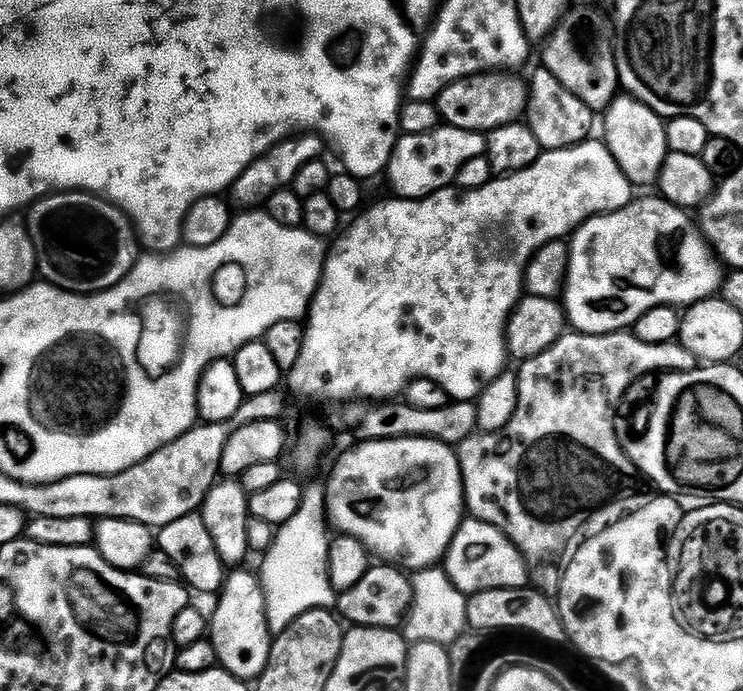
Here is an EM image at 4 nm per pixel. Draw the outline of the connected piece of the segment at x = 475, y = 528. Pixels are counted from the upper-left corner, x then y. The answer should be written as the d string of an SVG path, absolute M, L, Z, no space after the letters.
M475 518L465 519L461 523L448 548L448 555L442 561L442 567L456 589L465 594L499 588L523 588L530 580L524 556L512 544L508 535L500 532L493 524Z

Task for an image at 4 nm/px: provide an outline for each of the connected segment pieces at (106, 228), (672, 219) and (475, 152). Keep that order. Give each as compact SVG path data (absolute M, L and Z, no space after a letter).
M57 192L37 200L28 214L26 227L34 242L39 275L67 292L105 292L130 274L141 255L132 221L103 196L91 192Z
M653 194L653 196L646 197L645 200L640 200L640 198L633 199L632 203L625 206L622 210L607 212L604 216L593 216L592 219L581 224L570 240L568 282L564 285L562 293L562 303L566 313L567 323L575 331L585 336L601 336L602 334L623 332L631 329L638 322L638 318L642 318L642 314L646 314L655 308L675 308L680 310L685 306L697 304L699 300L713 299L721 291L726 279L726 272L712 245L708 243L708 237L700 231L699 223L693 217L691 220L688 216L691 215L685 209L678 207L677 204L671 204L669 200L663 199L659 195Z
M441 126L430 134L401 135L386 169L388 184L401 200L421 200L449 187L455 181L458 170L462 170L470 158L478 158L485 155L485 152L486 136L483 132Z

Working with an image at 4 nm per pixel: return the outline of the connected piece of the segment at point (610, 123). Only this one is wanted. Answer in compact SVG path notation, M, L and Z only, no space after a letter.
M620 94L603 113L602 119L604 119L603 143L608 145L610 154L614 154L622 174L626 174L626 178L633 186L655 185L660 179L660 171L669 154L664 129L665 117L650 110L650 106L638 102L634 97Z

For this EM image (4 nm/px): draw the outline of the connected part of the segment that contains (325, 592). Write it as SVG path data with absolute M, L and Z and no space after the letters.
M305 498L298 514L290 518L290 522L279 525L275 529L272 545L267 552L263 553L264 560L258 567L260 577L260 586L264 591L264 601L266 602L266 618L268 619L268 629L274 634L282 633L290 622L294 622L302 614L306 614L315 608L335 609L338 604L338 593L332 587L330 576L328 574L328 545L330 536L324 533L324 524L326 528L326 505L323 499Z

